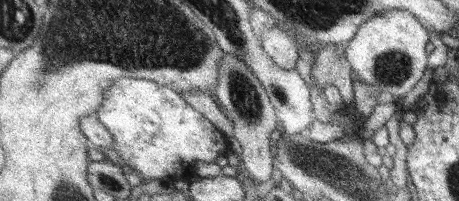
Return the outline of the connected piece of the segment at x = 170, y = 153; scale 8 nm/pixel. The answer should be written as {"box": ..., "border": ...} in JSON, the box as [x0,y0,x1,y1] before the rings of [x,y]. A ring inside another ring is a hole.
{"box":[98,77,230,181],"border":[[[121,77],[121,81],[117,81],[117,85],[113,85],[113,89],[109,88],[109,91],[105,92],[105,103],[98,111],[98,117],[101,123],[111,131],[114,141],[114,151],[120,156],[120,161],[123,165],[127,165],[132,170],[134,170],[142,179],[148,181],[152,179],[174,179],[174,181],[179,181],[186,179],[190,175],[196,174],[195,163],[197,161],[206,161],[213,163],[217,161],[217,157],[222,155],[230,149],[227,138],[223,133],[220,133],[218,129],[213,125],[213,122],[209,121],[205,114],[202,114],[200,110],[195,109],[193,106],[189,105],[186,99],[176,90],[167,87],[166,85],[161,85],[153,80],[139,79],[134,77]]]}

